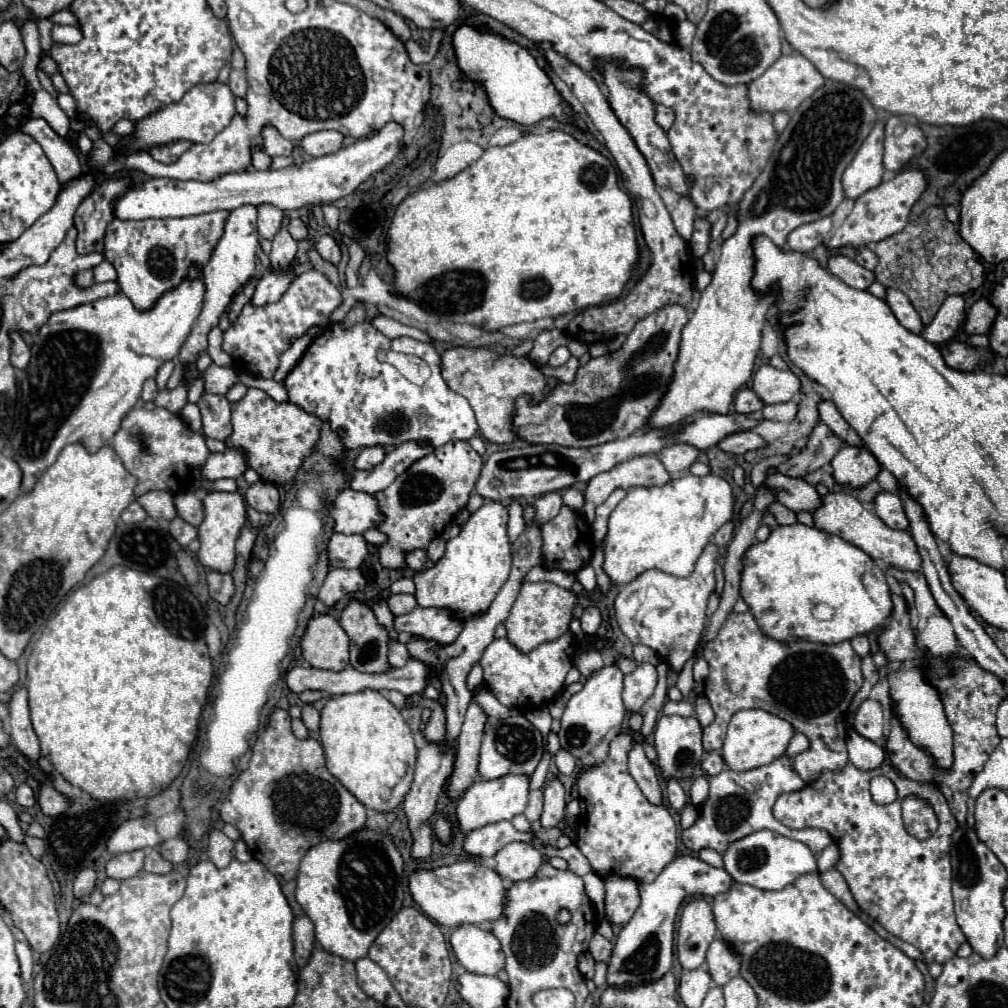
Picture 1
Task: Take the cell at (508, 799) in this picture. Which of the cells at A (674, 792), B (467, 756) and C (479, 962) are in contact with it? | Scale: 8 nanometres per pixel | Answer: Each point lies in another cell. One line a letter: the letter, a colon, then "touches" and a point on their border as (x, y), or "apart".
A: apart
B: touches (470, 785)
C: apart

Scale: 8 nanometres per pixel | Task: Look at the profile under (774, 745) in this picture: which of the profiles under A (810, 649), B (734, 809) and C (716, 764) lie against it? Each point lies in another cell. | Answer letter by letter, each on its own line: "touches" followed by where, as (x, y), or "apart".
A: touches (756, 708)
B: touches (754, 767)
C: touches (723, 759)

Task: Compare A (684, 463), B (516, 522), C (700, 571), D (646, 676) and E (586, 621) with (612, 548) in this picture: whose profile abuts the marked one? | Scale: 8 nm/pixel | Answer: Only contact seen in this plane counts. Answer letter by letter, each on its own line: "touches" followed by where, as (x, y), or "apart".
A: touches (681, 473)
B: apart
C: touches (665, 571)
D: apart
E: apart

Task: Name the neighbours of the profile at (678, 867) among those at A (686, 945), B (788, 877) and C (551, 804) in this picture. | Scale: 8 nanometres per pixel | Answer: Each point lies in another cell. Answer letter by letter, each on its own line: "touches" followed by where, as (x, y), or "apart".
A: touches (677, 921)
B: touches (729, 874)
C: apart

